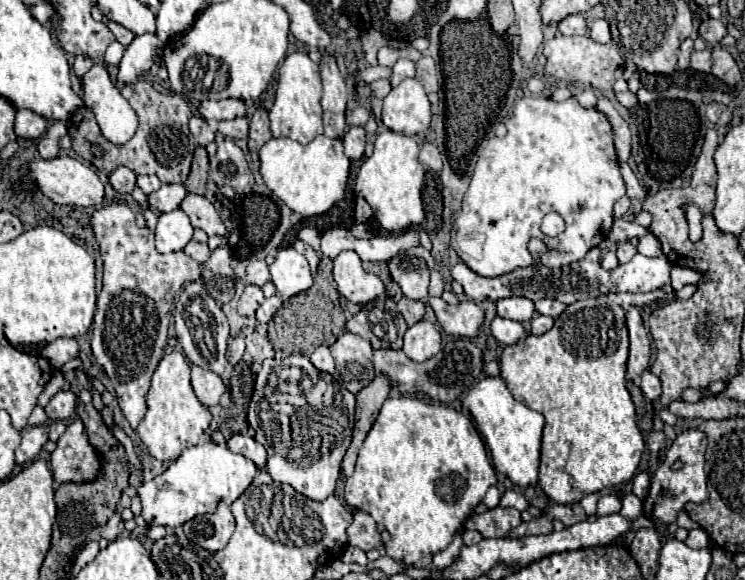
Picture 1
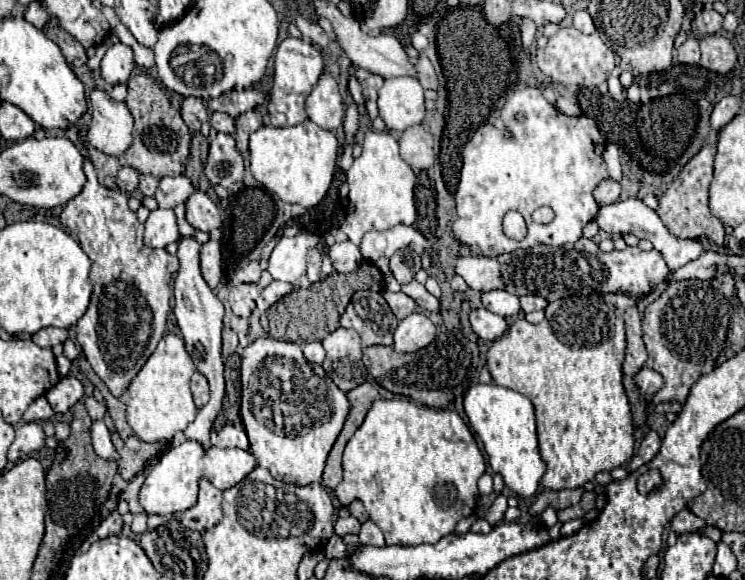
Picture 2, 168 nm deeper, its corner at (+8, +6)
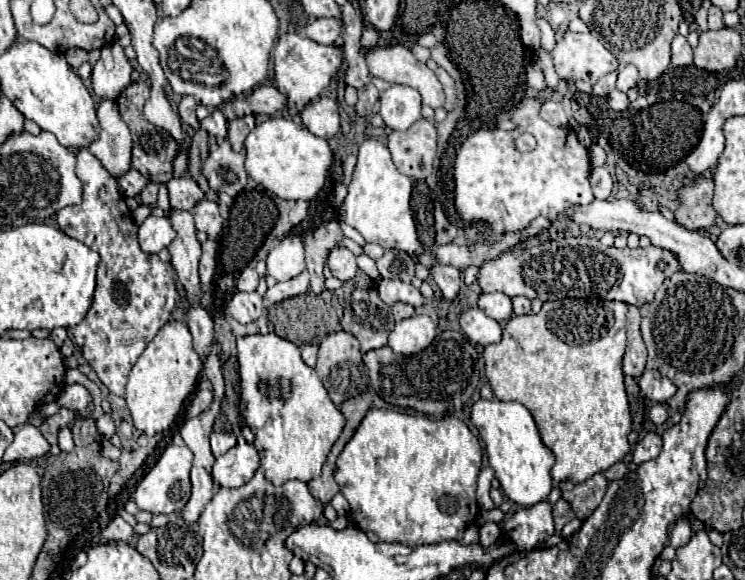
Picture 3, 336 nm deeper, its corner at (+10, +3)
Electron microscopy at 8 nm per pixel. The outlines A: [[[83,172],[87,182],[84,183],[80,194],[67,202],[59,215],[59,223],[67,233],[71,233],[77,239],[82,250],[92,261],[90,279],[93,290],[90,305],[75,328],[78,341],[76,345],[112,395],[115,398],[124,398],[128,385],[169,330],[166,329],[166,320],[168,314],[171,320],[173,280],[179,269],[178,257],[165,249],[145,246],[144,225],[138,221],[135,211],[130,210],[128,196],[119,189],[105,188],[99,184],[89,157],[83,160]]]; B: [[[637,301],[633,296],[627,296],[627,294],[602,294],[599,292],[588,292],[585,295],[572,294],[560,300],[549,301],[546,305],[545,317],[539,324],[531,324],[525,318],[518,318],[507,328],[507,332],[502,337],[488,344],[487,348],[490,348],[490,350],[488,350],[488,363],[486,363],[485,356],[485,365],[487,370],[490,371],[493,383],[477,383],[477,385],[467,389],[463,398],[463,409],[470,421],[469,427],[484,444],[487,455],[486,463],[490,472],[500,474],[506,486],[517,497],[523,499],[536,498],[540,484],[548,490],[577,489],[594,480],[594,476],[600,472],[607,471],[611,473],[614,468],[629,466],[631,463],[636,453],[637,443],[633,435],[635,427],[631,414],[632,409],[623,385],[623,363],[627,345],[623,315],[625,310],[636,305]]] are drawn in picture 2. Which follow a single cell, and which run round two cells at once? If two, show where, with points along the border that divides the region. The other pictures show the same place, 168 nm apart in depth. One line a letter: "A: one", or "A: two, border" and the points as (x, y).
A: one
B: two, border (492, 383), (519, 391), (533, 406), (539, 453), (546, 467), (540, 479), (541, 483)

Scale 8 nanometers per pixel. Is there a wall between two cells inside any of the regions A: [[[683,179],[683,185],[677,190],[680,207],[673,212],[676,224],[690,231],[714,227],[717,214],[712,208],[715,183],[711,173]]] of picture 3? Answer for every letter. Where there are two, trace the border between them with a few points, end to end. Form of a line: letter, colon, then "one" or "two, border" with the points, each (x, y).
A: one

